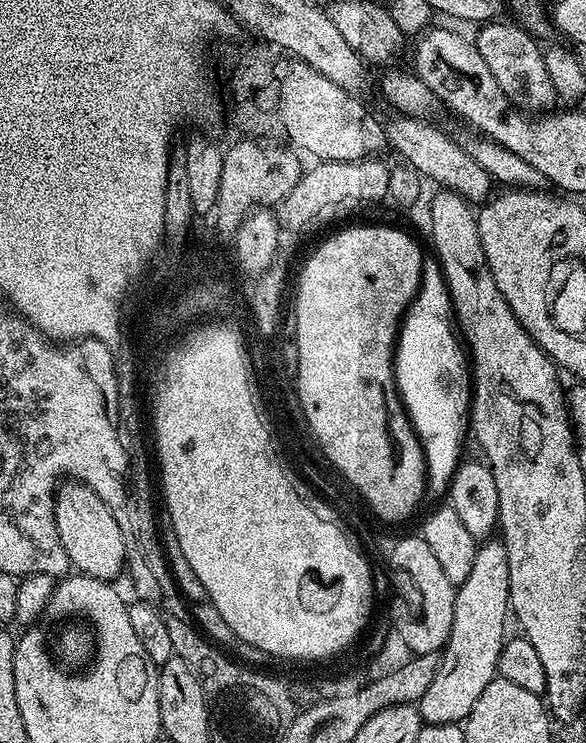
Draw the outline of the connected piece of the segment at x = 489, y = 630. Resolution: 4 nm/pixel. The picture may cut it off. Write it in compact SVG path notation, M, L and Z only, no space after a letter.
M503 539L483 541L474 554L474 567L469 577L457 587L454 622L450 638L442 649L440 669L418 705L424 724L460 724L467 720L482 690L497 679L498 658L506 639L504 619L510 616L509 582L508 555Z

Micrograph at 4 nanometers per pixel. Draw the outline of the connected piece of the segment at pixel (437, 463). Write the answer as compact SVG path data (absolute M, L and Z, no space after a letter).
M425 258L422 262L420 289L416 291L416 297L409 304L400 325L394 367L400 399L424 451L424 490L427 499L447 497L456 469L462 463L460 443L470 424L474 381L470 375L470 360L465 345L454 323L448 283L439 260L435 258Z

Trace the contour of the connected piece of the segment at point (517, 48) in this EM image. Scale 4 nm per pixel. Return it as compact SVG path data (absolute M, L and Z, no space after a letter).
M497 18L479 25L480 33L474 36L478 54L486 58L490 74L494 74L498 86L502 86L502 94L506 94L510 103L528 110L551 109L558 99L554 85L550 82L549 71L546 70L542 48L536 45L539 44L537 37L531 36L519 23L503 24L502 21Z

